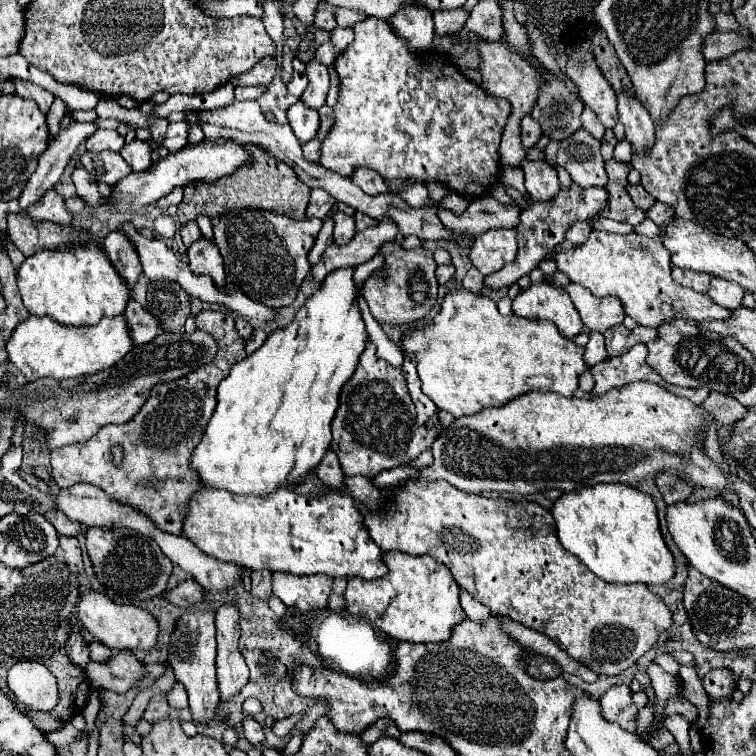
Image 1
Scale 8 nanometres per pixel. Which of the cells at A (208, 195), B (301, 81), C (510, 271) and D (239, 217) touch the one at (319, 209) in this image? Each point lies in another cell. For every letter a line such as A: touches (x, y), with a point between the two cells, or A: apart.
A: touches (308, 202)
B: apart
C: apart
D: touches (315, 216)

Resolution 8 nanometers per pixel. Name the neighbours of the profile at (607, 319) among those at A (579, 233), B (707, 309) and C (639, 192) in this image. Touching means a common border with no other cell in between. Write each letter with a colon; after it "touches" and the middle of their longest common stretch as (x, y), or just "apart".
A: apart
B: touches (600, 296)
C: apart

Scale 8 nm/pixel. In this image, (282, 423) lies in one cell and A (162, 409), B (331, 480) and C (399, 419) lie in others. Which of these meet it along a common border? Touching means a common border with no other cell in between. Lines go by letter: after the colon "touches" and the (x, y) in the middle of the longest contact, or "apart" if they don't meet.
A: touches (208, 421)
B: touches (321, 459)
C: touches (339, 394)

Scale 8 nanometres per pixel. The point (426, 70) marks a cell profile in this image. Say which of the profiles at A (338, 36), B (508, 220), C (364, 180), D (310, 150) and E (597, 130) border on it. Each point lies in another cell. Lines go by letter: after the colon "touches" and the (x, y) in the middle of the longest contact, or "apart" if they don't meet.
A: touches (349, 43)
B: touches (479, 198)
C: touches (376, 173)
D: touches (320, 151)
E: apart

